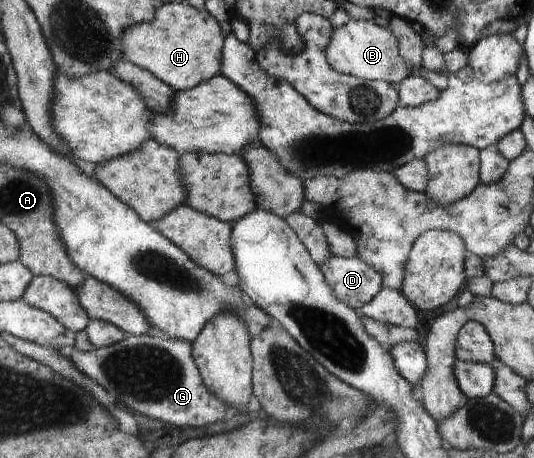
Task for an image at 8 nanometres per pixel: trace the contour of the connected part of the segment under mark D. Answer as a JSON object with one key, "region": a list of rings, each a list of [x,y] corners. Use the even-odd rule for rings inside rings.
{"region":[[[330,256],[326,262],[323,261],[323,263],[317,264],[323,275],[326,276],[327,285],[331,287],[335,297],[356,310],[373,301],[379,291],[383,289],[383,276],[381,273],[377,269],[373,269],[371,265],[367,265],[363,259],[359,259],[357,256],[350,258]]]}

